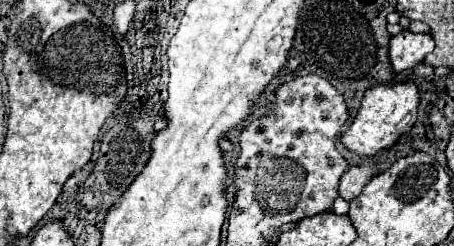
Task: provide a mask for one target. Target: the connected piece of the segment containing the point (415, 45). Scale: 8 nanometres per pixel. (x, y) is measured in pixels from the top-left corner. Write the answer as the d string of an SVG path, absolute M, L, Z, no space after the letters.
M401 31L399 35L391 37L389 55L391 55L391 65L395 73L401 73L405 69L419 65L433 51L433 47L435 47L433 37L425 33Z

